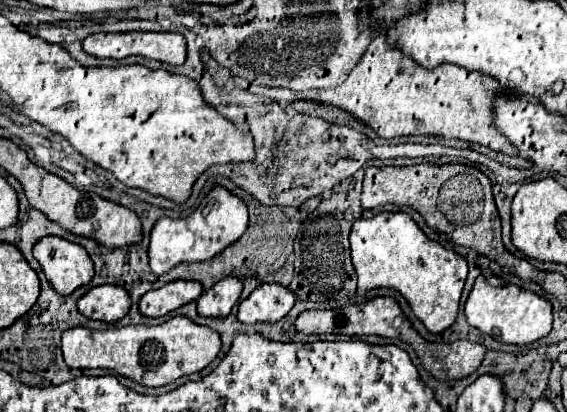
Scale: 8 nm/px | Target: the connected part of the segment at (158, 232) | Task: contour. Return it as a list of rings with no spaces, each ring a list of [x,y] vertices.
[[[216,186],[194,214],[184,220],[160,218],[150,234],[150,268],[154,274],[164,274],[182,262],[206,262],[232,246],[248,228],[246,204],[222,186]]]

